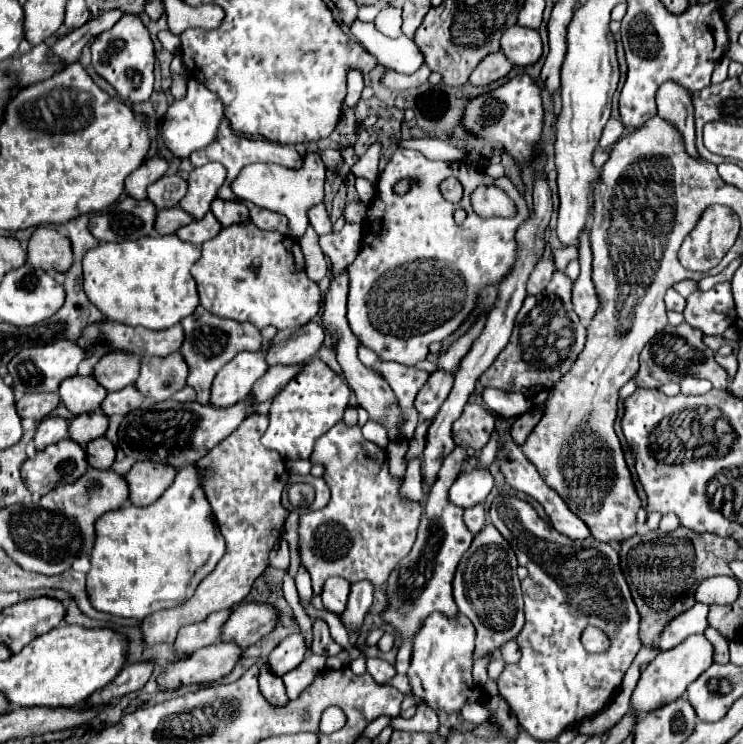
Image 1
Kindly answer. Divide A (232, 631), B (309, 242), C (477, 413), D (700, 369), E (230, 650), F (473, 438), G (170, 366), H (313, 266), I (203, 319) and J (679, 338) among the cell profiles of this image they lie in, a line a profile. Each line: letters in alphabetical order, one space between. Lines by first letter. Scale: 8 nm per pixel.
A
B H
C F
D J
E
G
I

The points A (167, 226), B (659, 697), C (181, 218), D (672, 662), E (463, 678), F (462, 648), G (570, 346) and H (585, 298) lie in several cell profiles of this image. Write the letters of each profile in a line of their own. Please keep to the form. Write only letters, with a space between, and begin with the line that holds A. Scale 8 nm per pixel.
A C
B D
E F
G
H

